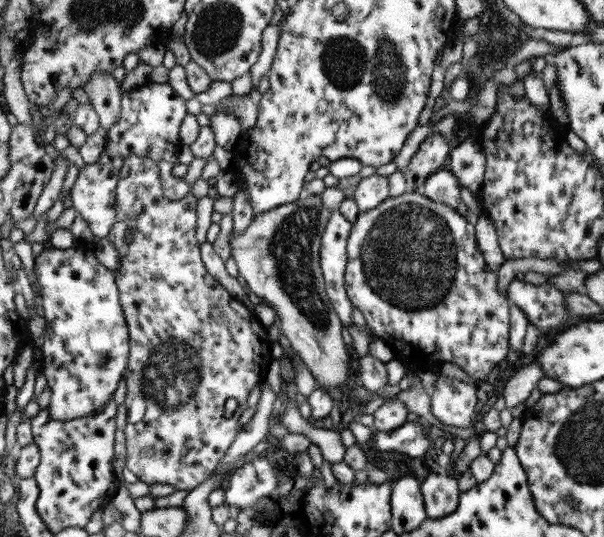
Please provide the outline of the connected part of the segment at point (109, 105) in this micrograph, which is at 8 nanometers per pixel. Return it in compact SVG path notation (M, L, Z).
M95 72L92 75L92 78L84 83L82 87L89 96L90 103L97 110L97 114L100 117L100 123L106 131L111 131L111 127L115 127L117 121L121 121L121 115L123 111L123 89L121 90L120 81L117 81L117 78L109 72Z

